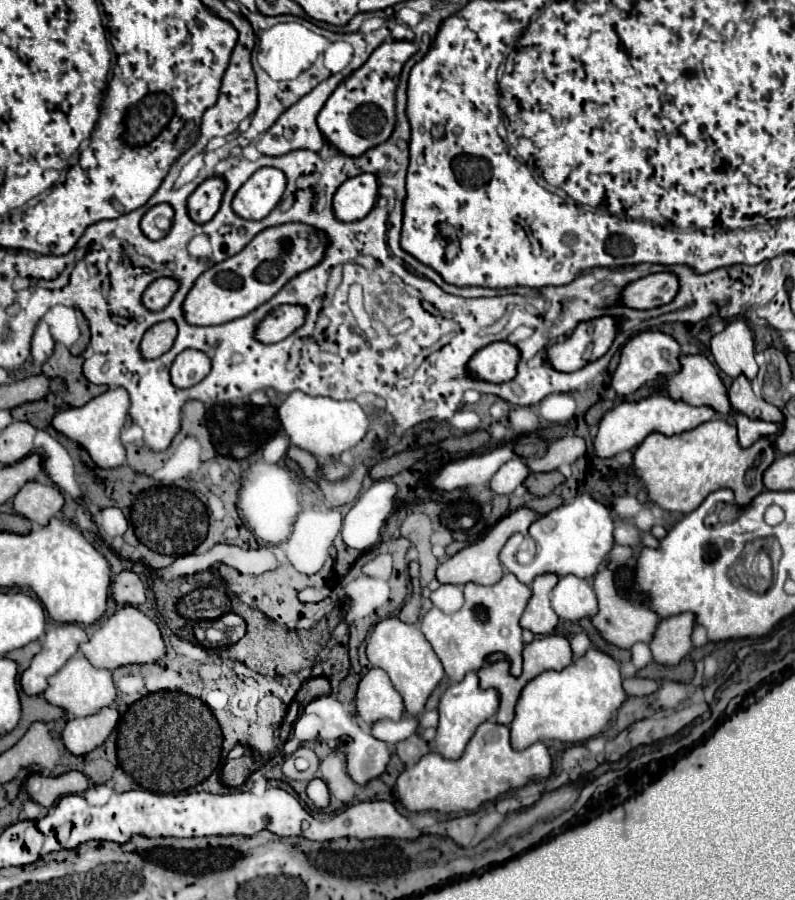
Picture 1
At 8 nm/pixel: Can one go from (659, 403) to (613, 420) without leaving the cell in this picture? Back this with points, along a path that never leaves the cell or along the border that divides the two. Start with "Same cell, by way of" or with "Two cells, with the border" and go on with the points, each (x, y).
Same cell, by way of (642, 420)

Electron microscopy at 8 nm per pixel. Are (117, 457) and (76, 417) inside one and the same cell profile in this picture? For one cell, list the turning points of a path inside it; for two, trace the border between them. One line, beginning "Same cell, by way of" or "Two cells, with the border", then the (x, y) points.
Same cell, by way of (92, 436)

